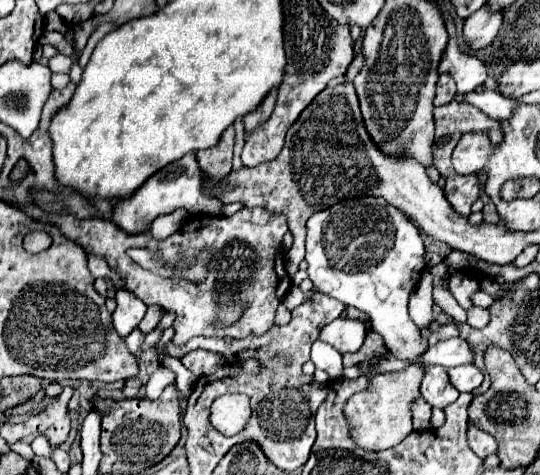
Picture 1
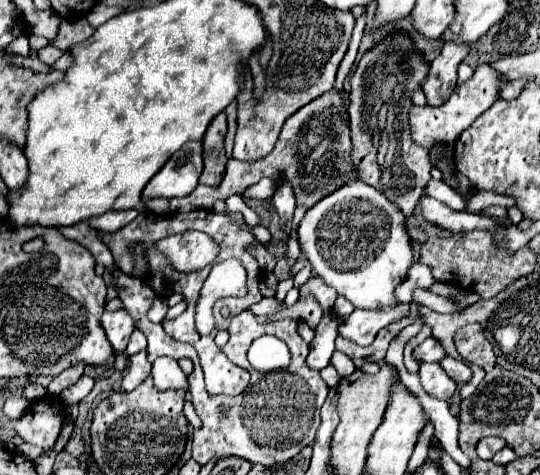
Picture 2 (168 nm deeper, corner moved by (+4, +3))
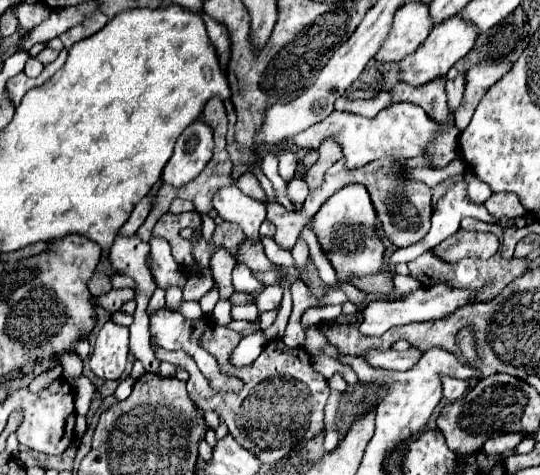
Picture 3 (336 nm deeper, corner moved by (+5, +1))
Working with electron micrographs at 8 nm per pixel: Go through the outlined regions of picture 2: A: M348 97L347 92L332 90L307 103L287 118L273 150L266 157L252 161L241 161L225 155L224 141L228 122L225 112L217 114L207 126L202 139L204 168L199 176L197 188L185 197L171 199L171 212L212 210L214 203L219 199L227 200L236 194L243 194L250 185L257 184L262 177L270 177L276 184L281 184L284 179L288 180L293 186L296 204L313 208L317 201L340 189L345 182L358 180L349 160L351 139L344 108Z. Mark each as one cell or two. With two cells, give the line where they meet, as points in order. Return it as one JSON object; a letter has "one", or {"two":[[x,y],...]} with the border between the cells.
{"A":{"two":[[230,156],[227,159],[225,172],[219,185],[211,187],[207,184],[198,184]]}}

